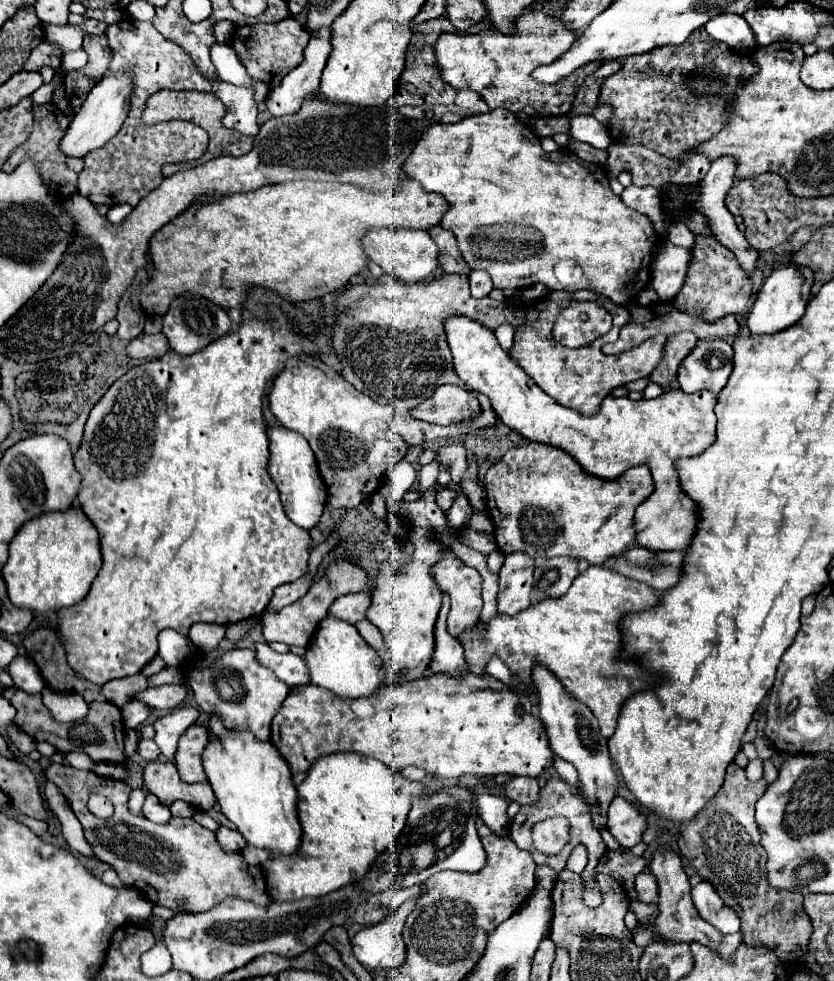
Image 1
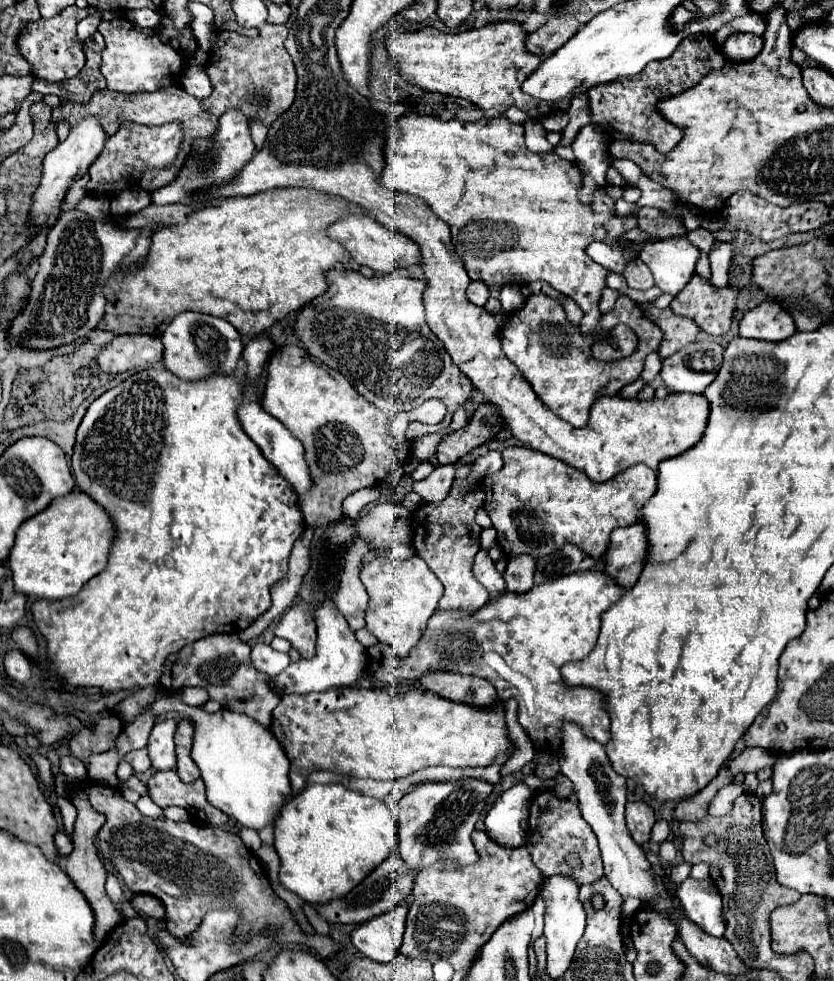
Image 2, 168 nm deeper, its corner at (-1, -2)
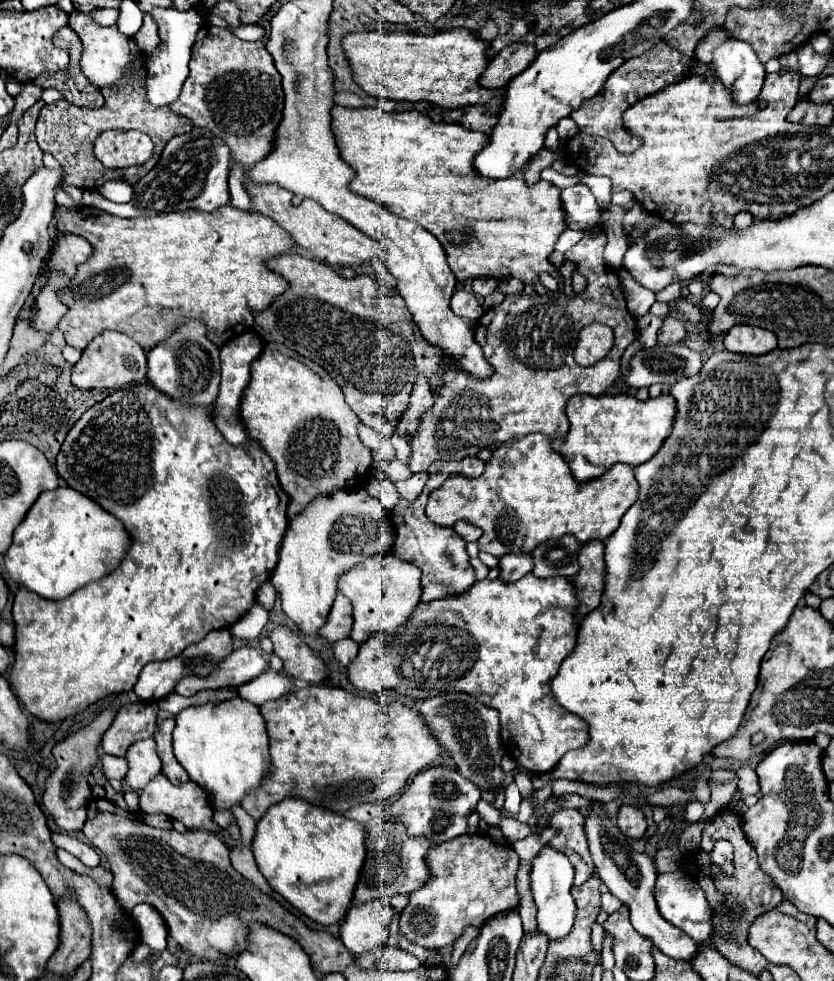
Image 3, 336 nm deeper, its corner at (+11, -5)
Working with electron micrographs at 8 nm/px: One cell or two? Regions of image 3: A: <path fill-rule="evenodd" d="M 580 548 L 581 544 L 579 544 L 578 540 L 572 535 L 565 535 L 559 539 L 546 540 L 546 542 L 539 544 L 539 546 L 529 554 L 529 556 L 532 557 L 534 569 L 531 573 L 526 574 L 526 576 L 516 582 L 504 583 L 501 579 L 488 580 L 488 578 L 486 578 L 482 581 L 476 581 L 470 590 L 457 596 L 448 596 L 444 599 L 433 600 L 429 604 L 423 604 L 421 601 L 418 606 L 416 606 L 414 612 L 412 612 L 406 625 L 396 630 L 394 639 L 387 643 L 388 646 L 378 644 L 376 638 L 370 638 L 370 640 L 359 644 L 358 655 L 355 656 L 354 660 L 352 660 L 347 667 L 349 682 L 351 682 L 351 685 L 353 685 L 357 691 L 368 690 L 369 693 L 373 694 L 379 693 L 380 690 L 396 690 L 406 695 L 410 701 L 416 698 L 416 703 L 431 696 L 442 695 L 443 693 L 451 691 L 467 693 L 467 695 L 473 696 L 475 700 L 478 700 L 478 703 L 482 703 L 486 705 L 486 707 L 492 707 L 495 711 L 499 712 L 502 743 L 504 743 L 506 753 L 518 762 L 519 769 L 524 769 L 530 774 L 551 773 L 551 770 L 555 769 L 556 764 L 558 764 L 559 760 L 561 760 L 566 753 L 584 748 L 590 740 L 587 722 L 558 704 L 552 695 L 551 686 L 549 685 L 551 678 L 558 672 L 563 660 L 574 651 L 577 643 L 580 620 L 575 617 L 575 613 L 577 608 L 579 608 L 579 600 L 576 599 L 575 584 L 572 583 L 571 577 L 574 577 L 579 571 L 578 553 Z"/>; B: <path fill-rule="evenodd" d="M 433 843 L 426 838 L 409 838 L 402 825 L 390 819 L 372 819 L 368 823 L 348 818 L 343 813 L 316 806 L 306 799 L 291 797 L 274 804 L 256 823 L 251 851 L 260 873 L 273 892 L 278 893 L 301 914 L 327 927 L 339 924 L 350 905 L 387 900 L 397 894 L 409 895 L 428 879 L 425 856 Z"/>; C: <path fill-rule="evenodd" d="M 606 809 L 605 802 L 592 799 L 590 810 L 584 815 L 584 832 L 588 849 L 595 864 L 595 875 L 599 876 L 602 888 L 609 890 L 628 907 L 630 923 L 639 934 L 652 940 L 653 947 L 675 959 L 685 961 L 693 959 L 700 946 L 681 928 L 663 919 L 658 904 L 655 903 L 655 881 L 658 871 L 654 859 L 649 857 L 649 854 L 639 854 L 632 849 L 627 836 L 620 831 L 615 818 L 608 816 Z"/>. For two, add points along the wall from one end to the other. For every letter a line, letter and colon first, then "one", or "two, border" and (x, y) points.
A: two, border (531, 573), (537, 577), (561, 575), (570, 579)
B: two, border (367, 823), (364, 842), (366, 854), (352, 892), (351, 904)
C: one

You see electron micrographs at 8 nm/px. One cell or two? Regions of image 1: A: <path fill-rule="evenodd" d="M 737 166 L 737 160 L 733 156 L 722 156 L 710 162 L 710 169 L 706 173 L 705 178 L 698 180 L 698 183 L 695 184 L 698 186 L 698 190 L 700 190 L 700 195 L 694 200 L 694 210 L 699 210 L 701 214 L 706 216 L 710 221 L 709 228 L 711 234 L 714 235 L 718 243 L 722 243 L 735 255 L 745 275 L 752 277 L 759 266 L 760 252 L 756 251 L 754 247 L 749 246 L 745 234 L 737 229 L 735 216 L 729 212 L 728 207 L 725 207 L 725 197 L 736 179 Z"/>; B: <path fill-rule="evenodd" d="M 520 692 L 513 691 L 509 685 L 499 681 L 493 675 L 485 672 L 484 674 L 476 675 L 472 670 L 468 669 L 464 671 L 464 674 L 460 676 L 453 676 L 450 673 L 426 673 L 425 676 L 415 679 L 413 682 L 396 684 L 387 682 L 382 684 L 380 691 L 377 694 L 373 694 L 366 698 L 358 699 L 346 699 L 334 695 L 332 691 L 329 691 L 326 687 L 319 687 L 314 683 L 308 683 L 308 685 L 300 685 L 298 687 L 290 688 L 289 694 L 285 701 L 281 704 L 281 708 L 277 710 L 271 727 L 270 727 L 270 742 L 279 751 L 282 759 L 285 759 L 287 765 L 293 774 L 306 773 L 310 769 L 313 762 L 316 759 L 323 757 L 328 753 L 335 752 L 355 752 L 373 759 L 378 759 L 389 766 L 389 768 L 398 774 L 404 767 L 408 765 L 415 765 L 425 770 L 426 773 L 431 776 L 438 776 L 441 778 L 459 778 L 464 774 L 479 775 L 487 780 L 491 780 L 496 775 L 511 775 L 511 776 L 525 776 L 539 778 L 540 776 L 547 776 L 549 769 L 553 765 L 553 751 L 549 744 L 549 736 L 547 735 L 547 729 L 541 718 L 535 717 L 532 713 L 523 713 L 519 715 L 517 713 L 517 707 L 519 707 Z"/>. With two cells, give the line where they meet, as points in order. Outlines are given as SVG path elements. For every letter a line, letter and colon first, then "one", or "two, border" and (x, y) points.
A: one
B: one

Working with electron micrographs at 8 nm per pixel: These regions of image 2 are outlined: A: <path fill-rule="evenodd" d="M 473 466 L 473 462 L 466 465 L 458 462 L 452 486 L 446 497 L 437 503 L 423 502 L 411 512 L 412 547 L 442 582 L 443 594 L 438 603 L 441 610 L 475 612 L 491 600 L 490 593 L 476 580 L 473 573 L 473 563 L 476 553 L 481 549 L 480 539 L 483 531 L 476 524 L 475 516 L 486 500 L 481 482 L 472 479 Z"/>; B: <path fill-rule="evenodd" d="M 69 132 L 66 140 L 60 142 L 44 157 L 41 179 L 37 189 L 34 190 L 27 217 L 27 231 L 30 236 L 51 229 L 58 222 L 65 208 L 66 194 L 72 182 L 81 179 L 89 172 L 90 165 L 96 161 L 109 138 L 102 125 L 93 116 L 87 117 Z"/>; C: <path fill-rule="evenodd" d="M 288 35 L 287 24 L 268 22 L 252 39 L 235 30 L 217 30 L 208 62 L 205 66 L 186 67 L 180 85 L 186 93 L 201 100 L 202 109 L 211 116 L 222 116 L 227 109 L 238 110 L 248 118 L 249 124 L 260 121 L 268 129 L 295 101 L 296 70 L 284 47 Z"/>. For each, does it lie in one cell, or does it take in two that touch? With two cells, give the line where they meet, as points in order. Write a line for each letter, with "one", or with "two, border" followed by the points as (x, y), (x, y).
A: one
B: one
C: two, border (203, 66), (204, 74), (209, 80), (210, 92), (201, 100)

